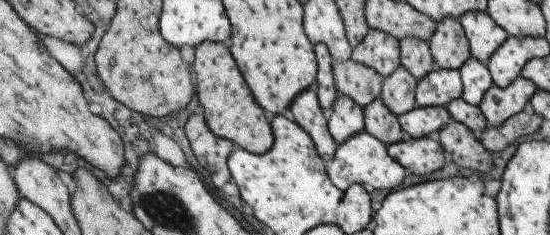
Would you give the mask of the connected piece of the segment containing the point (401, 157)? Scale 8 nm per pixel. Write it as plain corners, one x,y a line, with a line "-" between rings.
430,137
410,138
385,146
387,153
410,173
422,177
443,166
442,146

